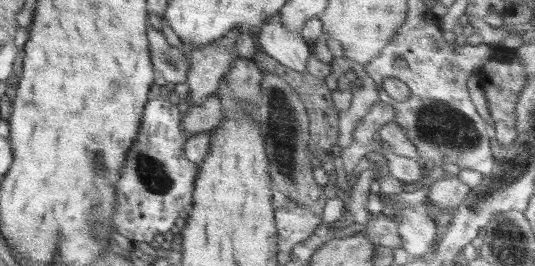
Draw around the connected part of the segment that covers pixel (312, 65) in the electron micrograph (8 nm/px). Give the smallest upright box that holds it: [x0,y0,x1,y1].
[252,49,339,163]

